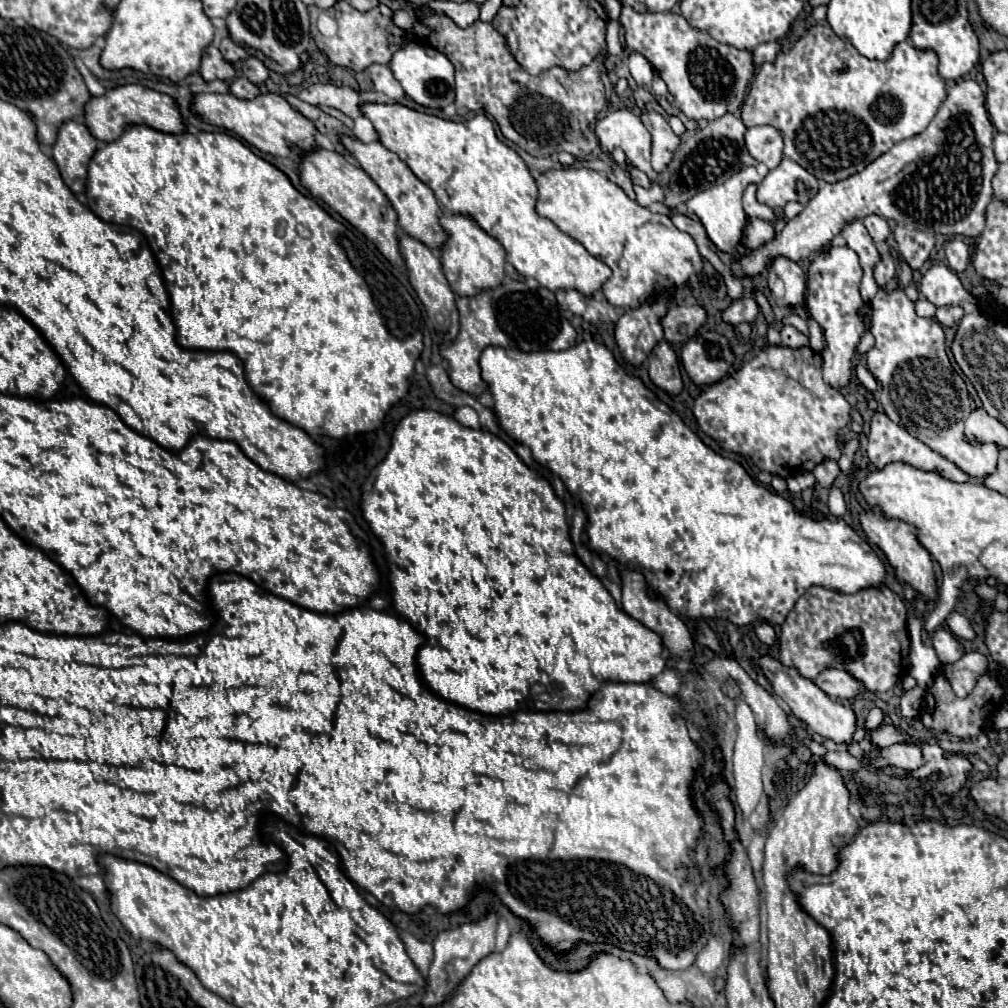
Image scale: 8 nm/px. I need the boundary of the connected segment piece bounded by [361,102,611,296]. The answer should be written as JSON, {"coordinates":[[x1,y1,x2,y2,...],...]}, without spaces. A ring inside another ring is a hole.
{"coordinates":[[361,104,361,112,365,118,369,118,379,134,379,142,395,152,409,168,411,172,425,182,451,214,465,214,473,218,481,230,485,230,489,236,501,242,501,246,507,252,507,262,513,264,513,268,525,276,535,278,541,286,549,290,567,290,577,288,583,294,593,294,601,288,601,284,611,276,609,266,605,266,599,258,591,256,577,240,561,232,551,220,541,218,535,212,535,200,537,200,537,186,535,180,529,174,529,168,521,160,521,156,511,150,507,144,499,142,495,136,493,124,487,116,475,116,467,122,451,122,437,118,433,114,417,112,413,108,407,108,403,104]]}

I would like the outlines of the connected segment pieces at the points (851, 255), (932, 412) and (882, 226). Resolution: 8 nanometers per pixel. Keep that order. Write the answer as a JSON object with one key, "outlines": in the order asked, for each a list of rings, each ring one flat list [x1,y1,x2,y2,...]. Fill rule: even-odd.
{"outlines":[[[833,246,833,250,821,254,819,262,809,264,807,308,809,308,809,314,821,324,827,340,827,346,821,352,823,380,837,390,847,388,855,378,853,356,855,356,857,342,865,330,865,322,861,322,857,314,863,304,859,296,861,276,863,276,863,270,859,266,859,258,853,250,849,250,849,246]],[[879,290,875,298,871,300,871,318,869,318,869,330,875,336,875,346,867,352,867,368,875,376,875,380,881,384,879,400,885,410,885,414,899,426,903,426,913,438,927,444,931,450,939,452,947,460,951,460,955,466,965,470,971,478,987,476,997,466,997,446,981,446,981,444,969,444,963,434,963,420,969,416,969,394,965,388,963,378,953,372,949,356,945,352,945,334,941,324,935,318,919,318,915,314,913,302,905,296,903,290]],[[875,214,865,216,865,218,863,218,863,224,865,224,865,228,869,230,869,234,871,234,871,238,873,238,875,244,877,244,877,242,885,242,887,236,891,234,887,220,881,218,881,216,875,216]]]}

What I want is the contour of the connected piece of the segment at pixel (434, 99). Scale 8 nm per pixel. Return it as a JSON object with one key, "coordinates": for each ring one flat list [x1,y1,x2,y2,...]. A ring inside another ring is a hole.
{"coordinates":[[407,42,401,50,393,54,391,72,403,86,405,94,425,108,445,108,455,100,455,68,445,54,431,46,421,46,417,42]]}

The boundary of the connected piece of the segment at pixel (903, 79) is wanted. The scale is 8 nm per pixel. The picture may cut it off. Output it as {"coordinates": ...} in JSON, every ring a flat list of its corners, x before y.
{"coordinates":[[827,24,811,26,791,48,781,50,773,62,757,68,741,106,741,122,745,128,767,124,779,130,785,144,783,156,795,160,825,182,837,182,861,172,893,144,923,132,945,100,945,82,937,74,935,52,917,50,909,42,899,42,891,58,879,62,861,56,843,38,835,42,835,36]]}

